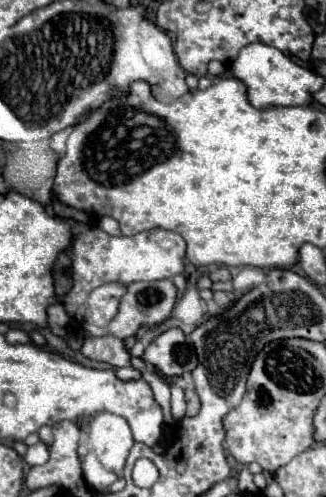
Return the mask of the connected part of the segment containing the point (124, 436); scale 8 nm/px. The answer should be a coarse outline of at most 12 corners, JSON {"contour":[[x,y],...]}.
{"contour":[[122,416],[92,418],[88,450],[120,474],[132,444]]}

